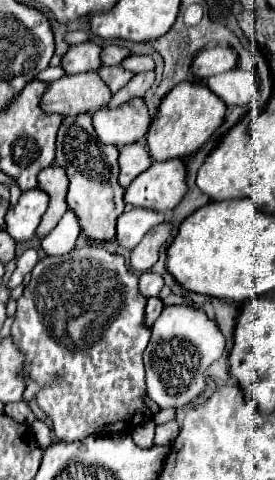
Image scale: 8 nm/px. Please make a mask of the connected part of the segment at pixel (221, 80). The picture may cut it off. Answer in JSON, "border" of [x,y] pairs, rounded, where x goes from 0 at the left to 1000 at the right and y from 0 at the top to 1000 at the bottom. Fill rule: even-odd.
{"border":[[[873,140],[836,144],[822,152],[800,152],[800,156],[756,160],[749,177],[793,202],[807,202],[807,210],[829,223],[902,219],[938,194],[938,165],[931,165],[931,156],[909,152],[909,148],[887,148]]]}

